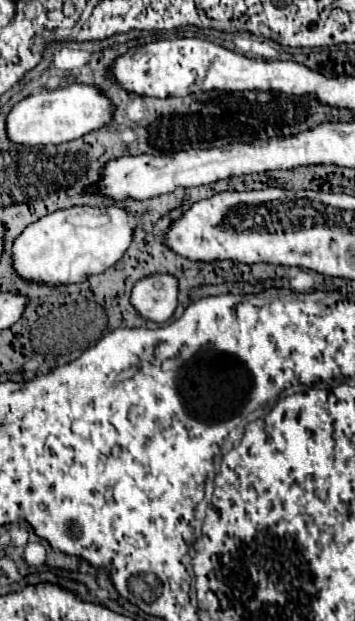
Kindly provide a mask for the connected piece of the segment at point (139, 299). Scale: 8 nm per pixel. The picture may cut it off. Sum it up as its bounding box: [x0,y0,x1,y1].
[130,274,178,322]

